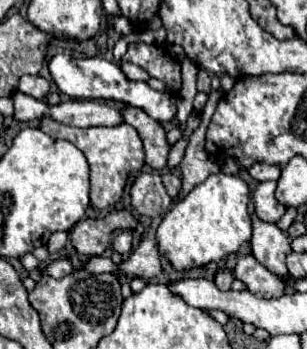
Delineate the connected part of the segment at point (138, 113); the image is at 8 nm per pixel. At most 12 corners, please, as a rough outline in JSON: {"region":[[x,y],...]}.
{"region":[[142,109],[122,117],[138,131],[146,165],[164,169],[170,153],[164,127]]}

